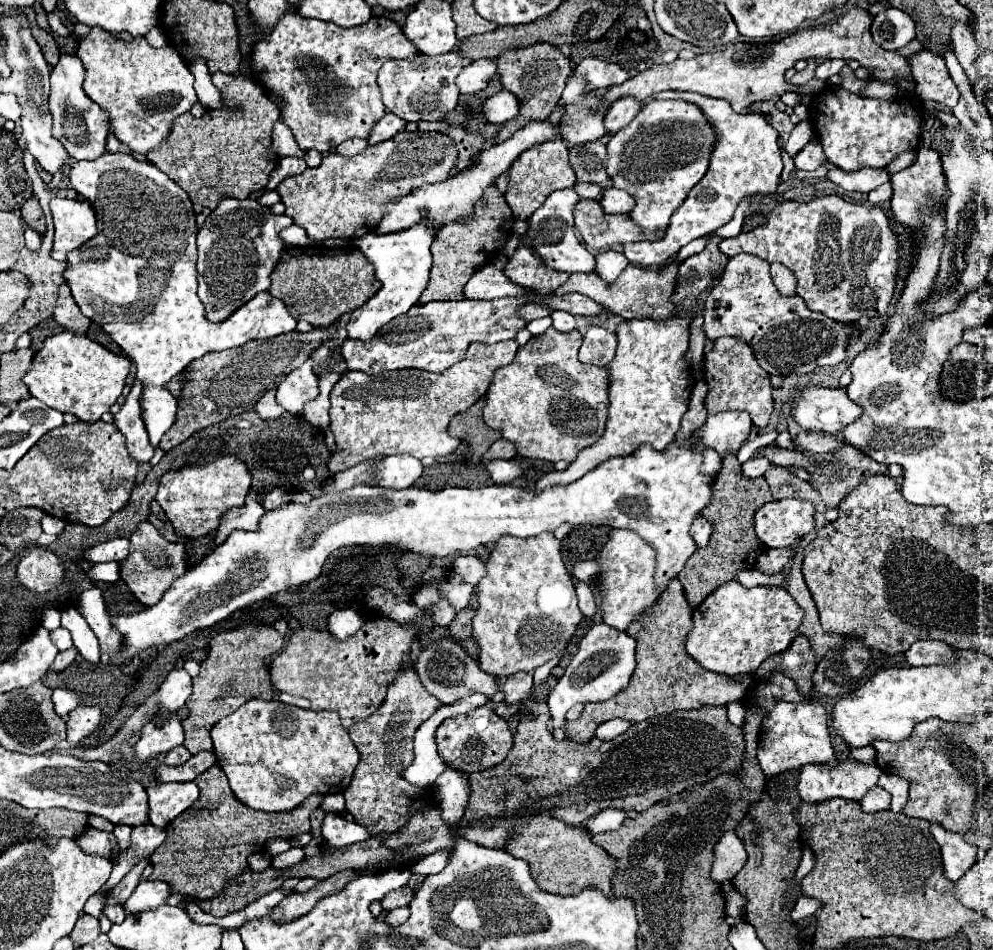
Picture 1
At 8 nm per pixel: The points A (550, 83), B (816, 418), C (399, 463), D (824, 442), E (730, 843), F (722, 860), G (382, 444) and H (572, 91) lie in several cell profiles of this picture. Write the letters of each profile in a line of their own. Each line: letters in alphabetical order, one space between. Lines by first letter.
A
B
C
D
E F
G
H

